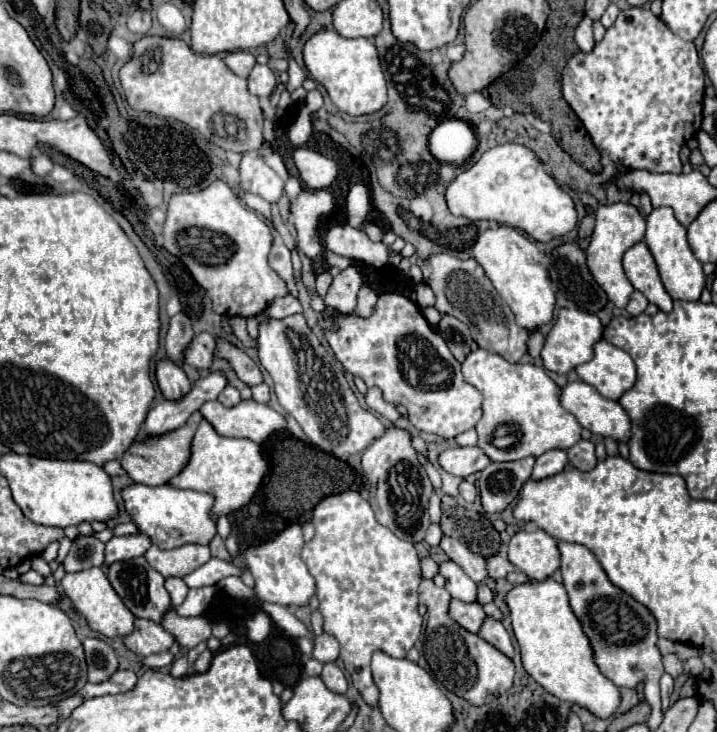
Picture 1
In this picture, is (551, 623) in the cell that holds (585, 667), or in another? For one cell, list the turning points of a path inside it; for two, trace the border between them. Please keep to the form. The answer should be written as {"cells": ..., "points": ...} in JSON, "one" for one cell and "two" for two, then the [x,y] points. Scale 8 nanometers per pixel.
{"cells":"one","points":[[580,667]]}

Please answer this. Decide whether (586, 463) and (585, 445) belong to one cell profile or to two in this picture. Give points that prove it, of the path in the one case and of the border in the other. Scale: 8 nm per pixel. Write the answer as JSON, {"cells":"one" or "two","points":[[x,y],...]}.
{"cells":"one","points":[[591,453]]}

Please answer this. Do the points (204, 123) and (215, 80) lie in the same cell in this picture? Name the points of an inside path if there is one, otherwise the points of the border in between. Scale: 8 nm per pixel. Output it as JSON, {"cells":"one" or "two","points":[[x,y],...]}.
{"cells":"one","points":[[204,102]]}

